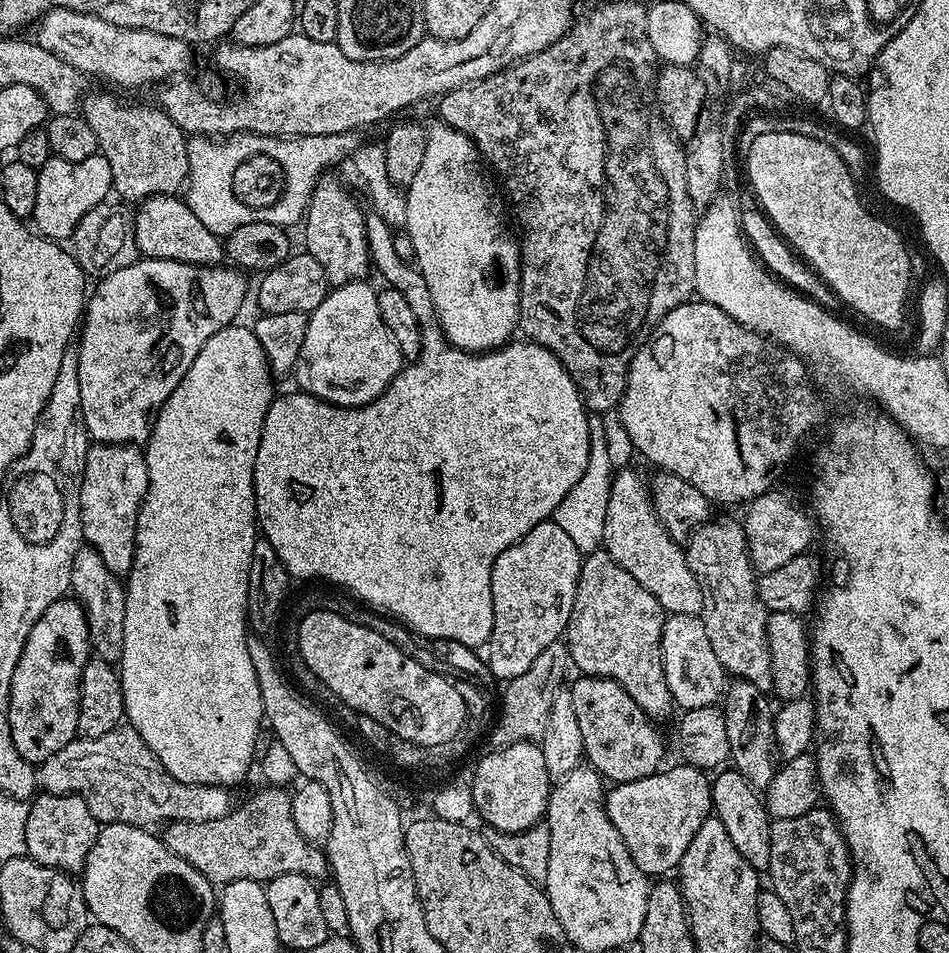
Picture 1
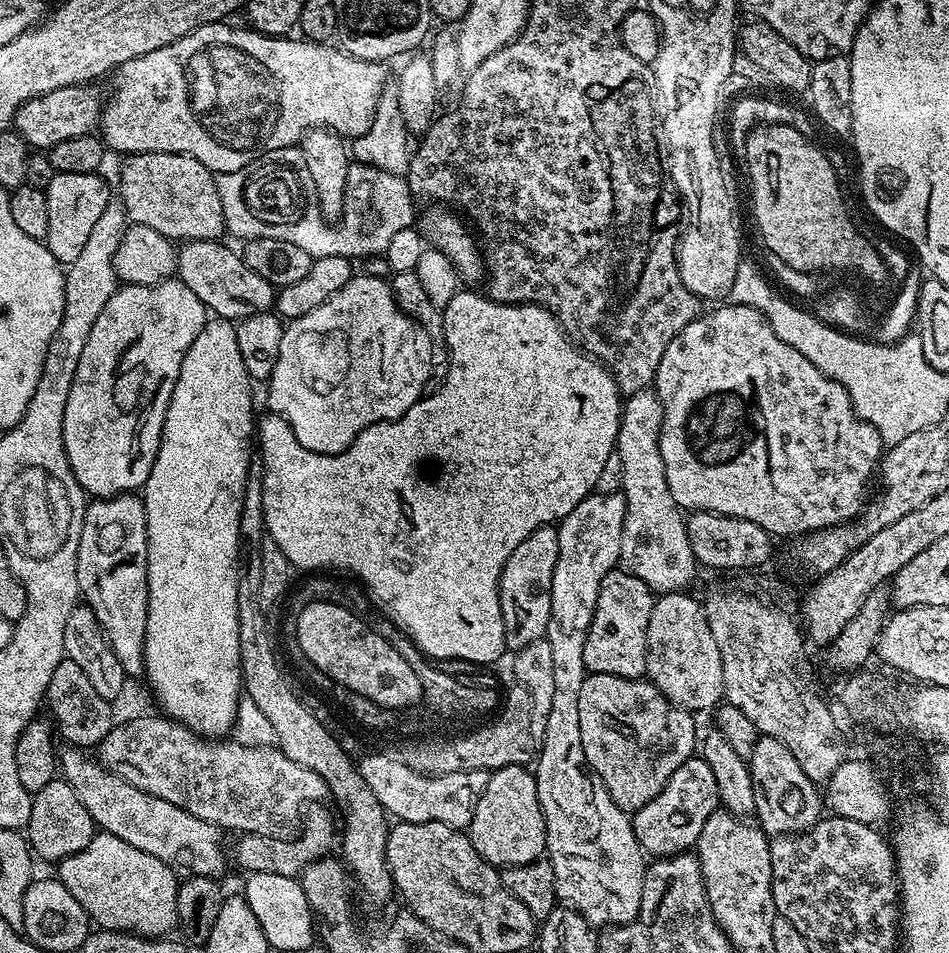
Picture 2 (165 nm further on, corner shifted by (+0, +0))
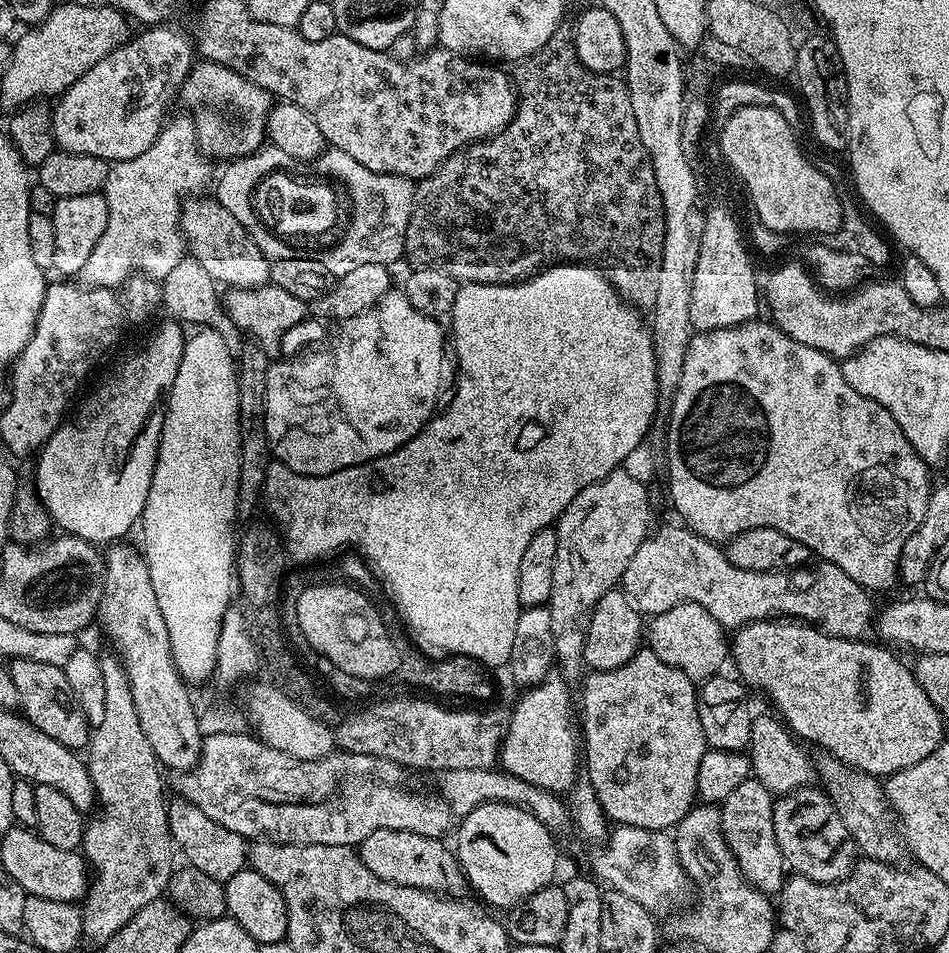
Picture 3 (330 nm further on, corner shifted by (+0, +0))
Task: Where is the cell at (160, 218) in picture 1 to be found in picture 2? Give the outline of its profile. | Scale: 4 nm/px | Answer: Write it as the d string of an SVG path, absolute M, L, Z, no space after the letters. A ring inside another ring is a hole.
M190 240L181 243L176 254L176 276L186 286L190 286L190 290L194 290L194 294L213 317L221 320L239 322L269 311L274 304L272 284L266 282L266 278L258 278L258 274L246 266L243 255L237 249L235 252L234 249L227 248L220 240Z

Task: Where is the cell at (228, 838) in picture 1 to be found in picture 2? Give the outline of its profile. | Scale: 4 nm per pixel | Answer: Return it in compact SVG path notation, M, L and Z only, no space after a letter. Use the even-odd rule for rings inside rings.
M71 746L65 747L58 756L58 772L63 780L74 790L74 794L78 794L78 802L82 802L82 806L86 806L86 810L90 810L90 818L96 824L97 829L114 834L114 838L122 838L122 842L130 842L130 846L138 846L138 850L146 850L146 854L154 854L154 858L162 858L162 862L166 862L171 868L183 870L189 868L187 871L194 876L211 876L213 878L219 877L220 871L224 868L224 852L220 849L220 836L222 836L221 829L216 825L194 818L194 814L186 814L186 810L182 810L182 806L174 806L174 802L166 802L166 798L154 798L154 794L146 794L142 790L138 790L138 786L134 786L126 778L122 778L117 772L110 772L99 759L92 760L87 751L74 748Z

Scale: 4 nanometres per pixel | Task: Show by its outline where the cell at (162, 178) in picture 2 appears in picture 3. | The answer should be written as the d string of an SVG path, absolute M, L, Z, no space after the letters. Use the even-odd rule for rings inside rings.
M200 194L189 199L180 210L180 231L184 233L184 243L187 251L214 278L217 285L231 288L257 288L269 283L268 270L270 261L264 251L257 246L254 238L222 206L220 201L208 194ZM209 196L209 197L208 197Z

